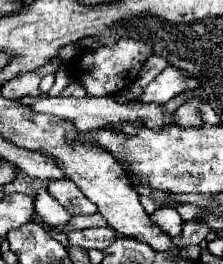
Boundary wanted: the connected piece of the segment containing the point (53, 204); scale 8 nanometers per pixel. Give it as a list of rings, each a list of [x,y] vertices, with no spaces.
[[[45,188],[35,194],[35,212],[41,216],[43,222],[49,222],[51,226],[65,226],[71,220],[65,208],[55,198],[51,198]]]

